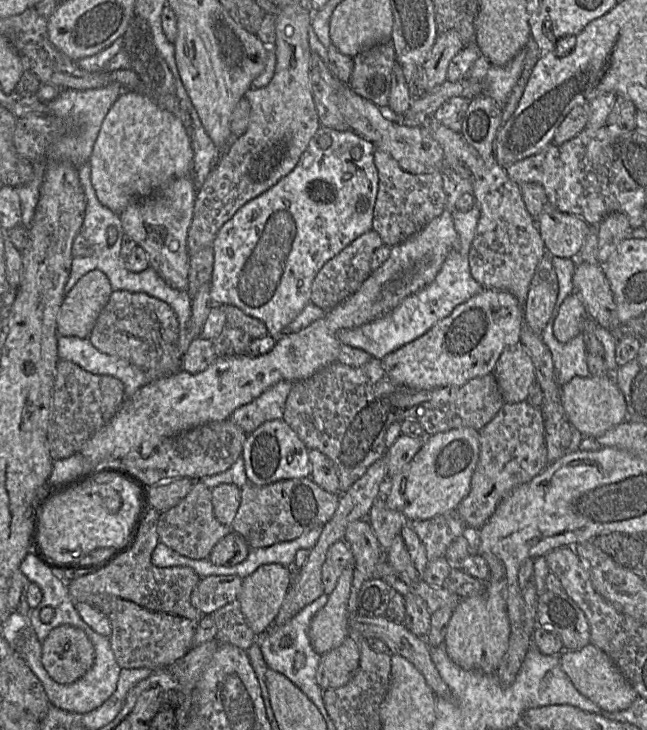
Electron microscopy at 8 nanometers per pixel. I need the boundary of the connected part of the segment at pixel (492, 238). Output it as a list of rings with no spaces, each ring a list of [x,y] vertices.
[[[429,118],[424,126],[443,149],[445,165],[452,168],[463,178],[468,179],[473,187],[472,194],[480,209],[480,218],[475,237],[469,252],[469,266],[472,277],[484,288],[506,291],[512,294],[524,307],[528,290],[536,267],[545,254],[545,245],[540,235],[536,220],[529,214],[522,198],[521,186],[512,181],[501,165],[487,167],[475,148],[469,145],[460,133],[457,133],[434,118]]]

